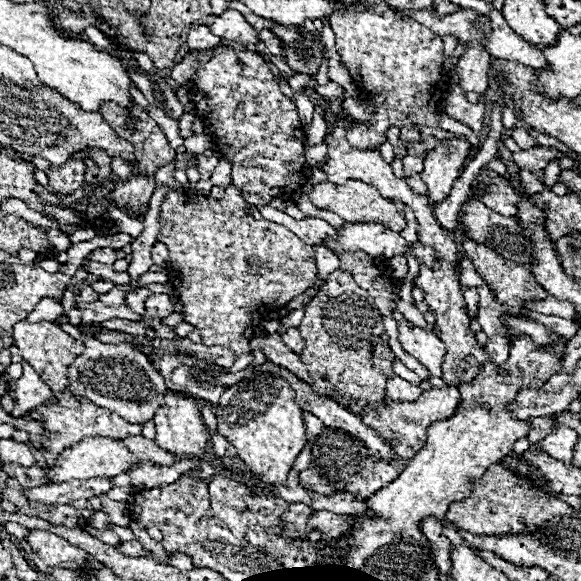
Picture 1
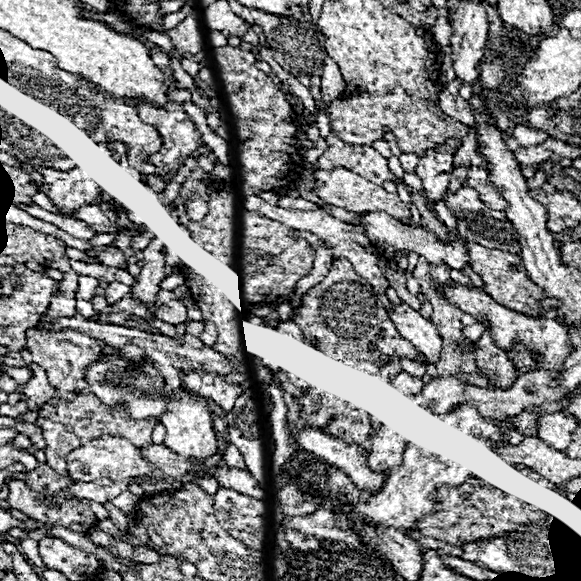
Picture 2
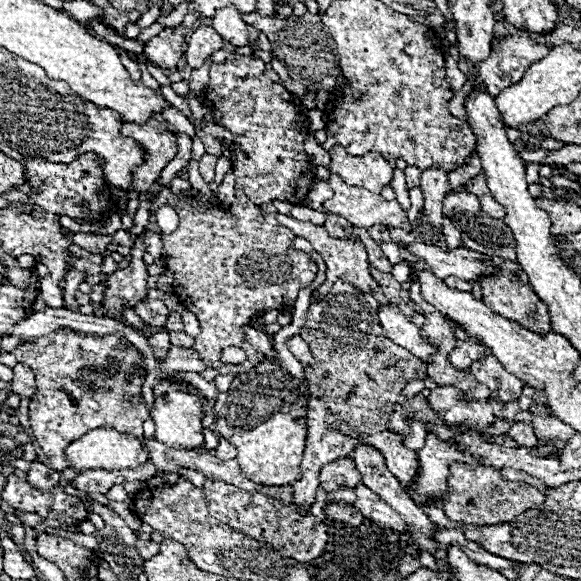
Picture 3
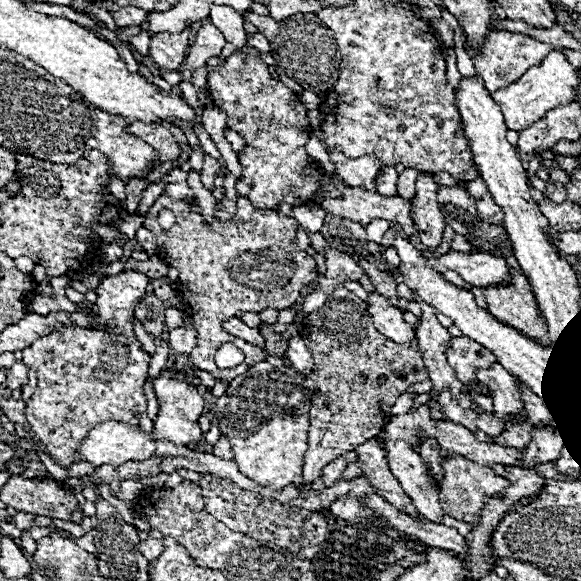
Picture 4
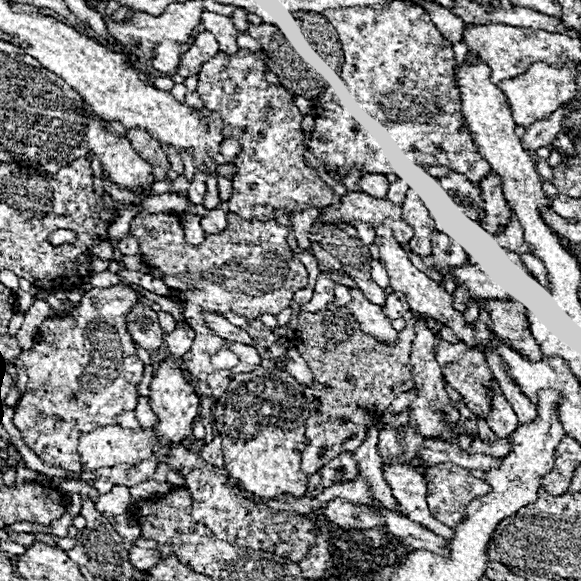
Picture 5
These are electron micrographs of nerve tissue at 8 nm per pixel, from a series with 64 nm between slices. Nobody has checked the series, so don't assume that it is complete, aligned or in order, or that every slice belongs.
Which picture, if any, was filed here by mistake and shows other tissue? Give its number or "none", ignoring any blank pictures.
none

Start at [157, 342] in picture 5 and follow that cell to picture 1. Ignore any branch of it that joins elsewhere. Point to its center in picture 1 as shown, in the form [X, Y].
[160, 304]

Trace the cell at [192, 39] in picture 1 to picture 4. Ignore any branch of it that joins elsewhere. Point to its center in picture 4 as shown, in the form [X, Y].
[209, 43]

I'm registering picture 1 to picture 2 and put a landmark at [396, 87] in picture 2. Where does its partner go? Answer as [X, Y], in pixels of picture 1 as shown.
[404, 90]

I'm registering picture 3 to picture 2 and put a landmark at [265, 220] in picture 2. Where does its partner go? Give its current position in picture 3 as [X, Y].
[276, 228]

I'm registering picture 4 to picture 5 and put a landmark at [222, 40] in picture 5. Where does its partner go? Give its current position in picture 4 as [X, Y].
[230, 34]

